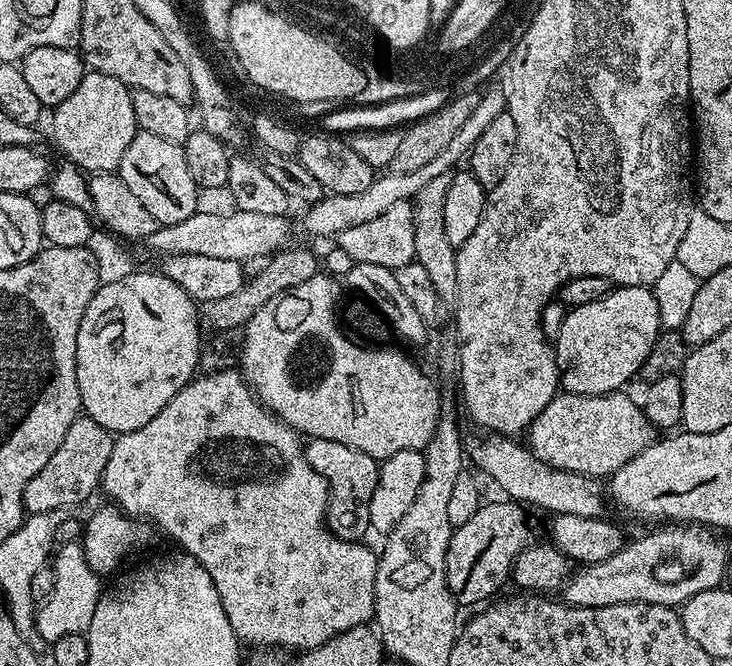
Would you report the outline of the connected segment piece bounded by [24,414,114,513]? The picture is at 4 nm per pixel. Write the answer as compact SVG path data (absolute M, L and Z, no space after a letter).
M79 415L74 422L70 422L70 430L66 430L66 438L54 450L50 462L26 482L24 491L24 507L29 513L71 509L72 504L80 504L92 491L101 487L106 470L106 462L110 462L113 433L107 432L94 418Z

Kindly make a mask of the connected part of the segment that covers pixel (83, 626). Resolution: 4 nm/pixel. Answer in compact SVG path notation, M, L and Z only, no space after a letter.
M79 543L62 544L55 549L54 563L51 565L54 574L54 590L47 600L36 610L36 629L46 642L62 638L62 634L87 633L90 618L94 618L94 606L102 591L101 577L86 562L86 554Z

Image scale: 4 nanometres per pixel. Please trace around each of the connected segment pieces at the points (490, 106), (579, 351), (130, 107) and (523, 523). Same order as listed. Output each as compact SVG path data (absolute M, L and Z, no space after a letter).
M492 86L485 87L480 92L480 101L477 108L470 113L469 120L458 130L458 134L454 134L454 142L449 142L446 145L446 150L439 152L431 162L426 162L426 166L414 170L414 174L392 172L391 174L377 175L370 182L370 186L366 186L366 190L361 190L358 194L325 195L324 199L311 205L305 211L308 212L304 216L305 230L312 236L334 238L338 234L342 234L342 230L351 230L354 226L371 222L373 218L386 214L386 210L390 210L390 206L394 206L394 202L402 202L403 200L410 202L416 197L418 190L422 190L422 186L426 186L426 182L438 178L438 174L452 172L459 165L456 163L460 159L463 161L469 155L472 147L478 142L478 138L482 137L482 132L486 130L490 122L494 121L494 118L498 115L502 115L508 107L505 89L503 87L490 87Z
M613 287L606 298L578 306L566 314L562 334L554 342L560 388L583 396L619 392L637 379L642 362L661 334L658 302L651 287Z
M85 71L82 82L78 82L78 90L66 98L51 113L52 136L60 147L60 152L65 161L75 164L85 174L93 172L116 172L122 162L122 154L126 154L126 146L134 142L138 131L134 118L134 102L132 89L126 87L118 78L101 72Z
M499 499L493 504L481 503L478 514L474 514L470 522L455 529L450 538L446 554L446 582L457 605L483 605L491 601L497 595L495 592L504 583L509 583L518 554L522 554L522 550L533 539L532 532L528 529L528 516L524 513L527 511L515 500Z

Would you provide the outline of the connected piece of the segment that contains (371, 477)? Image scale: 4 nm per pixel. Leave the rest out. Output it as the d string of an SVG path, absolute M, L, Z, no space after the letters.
M326 438L309 439L306 455L310 466L314 466L314 470L322 474L322 478L328 482L328 528L339 540L363 541L364 535L369 535L370 532L370 494L374 492L378 480L379 463L370 454L362 454L342 442L330 442Z

